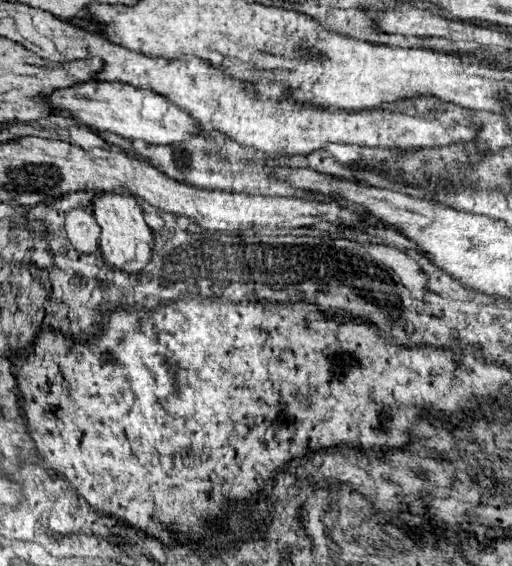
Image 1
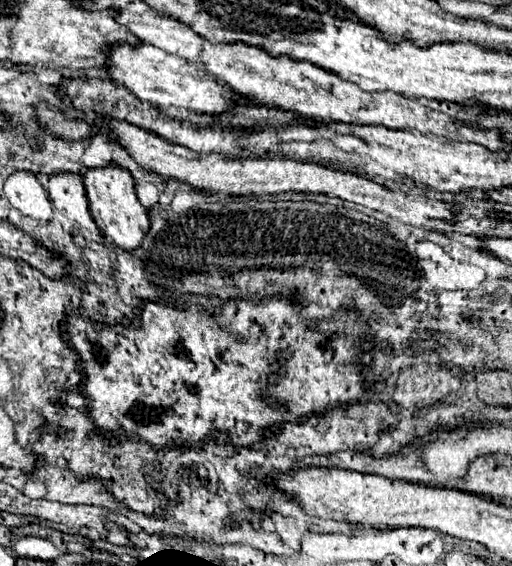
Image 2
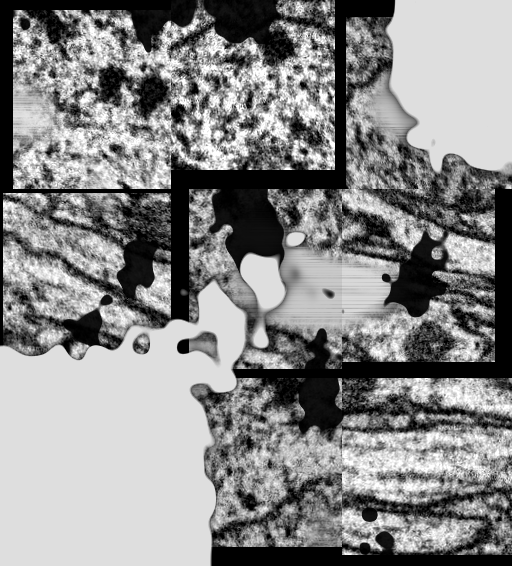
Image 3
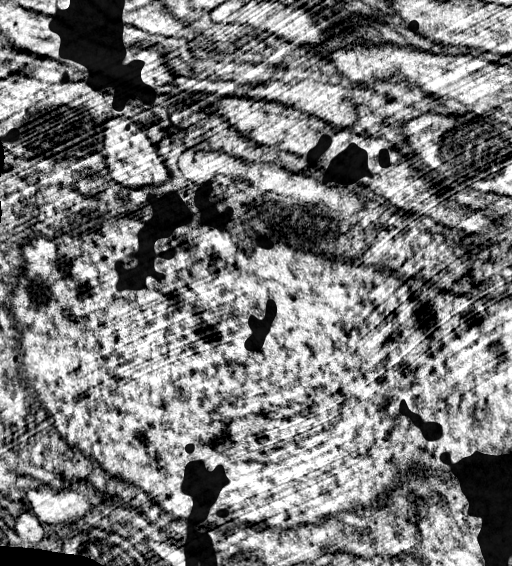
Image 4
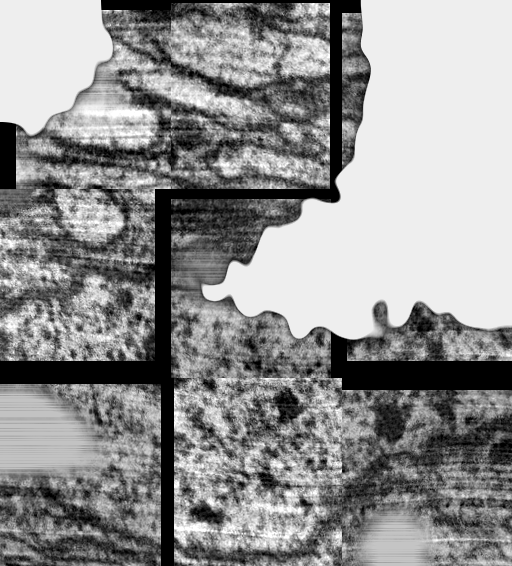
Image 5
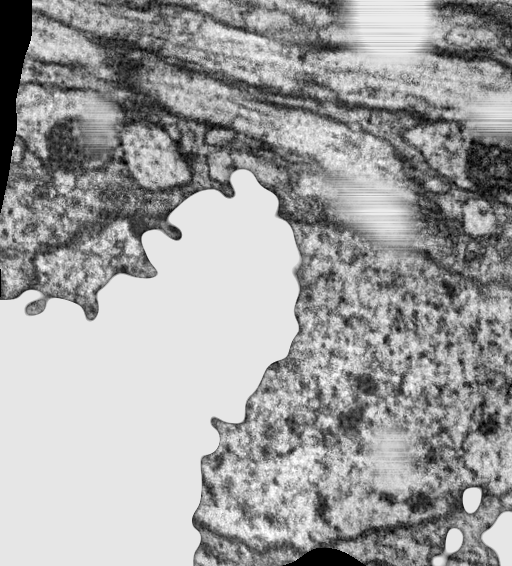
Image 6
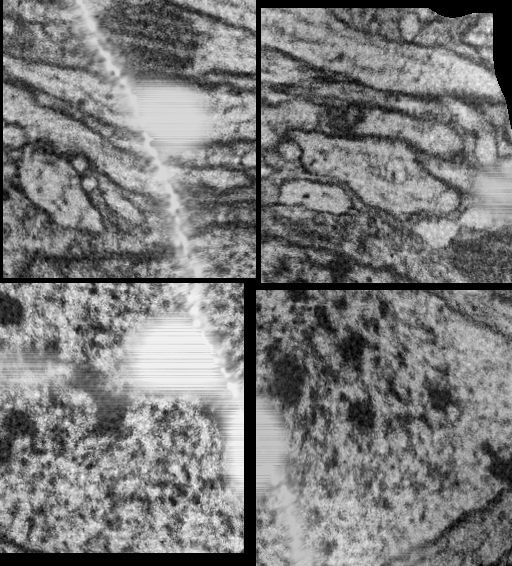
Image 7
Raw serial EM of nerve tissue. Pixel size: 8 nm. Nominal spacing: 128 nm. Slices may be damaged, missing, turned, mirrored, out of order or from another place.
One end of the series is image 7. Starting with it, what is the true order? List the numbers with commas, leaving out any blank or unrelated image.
7, 3, 6, 4, 5, 1, 2

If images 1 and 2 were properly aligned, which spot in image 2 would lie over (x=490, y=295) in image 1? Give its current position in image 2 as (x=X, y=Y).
(x=499, y=268)

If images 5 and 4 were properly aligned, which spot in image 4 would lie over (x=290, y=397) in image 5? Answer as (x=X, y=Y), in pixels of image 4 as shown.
(x=309, y=371)

